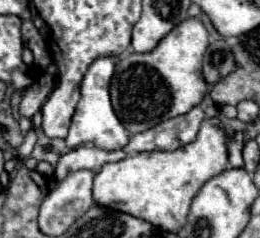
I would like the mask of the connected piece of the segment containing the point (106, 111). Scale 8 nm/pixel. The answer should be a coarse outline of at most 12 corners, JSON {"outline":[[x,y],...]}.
{"outline":[[97,59],[81,83],[69,149],[115,151],[129,131],[109,101],[115,59]]}

